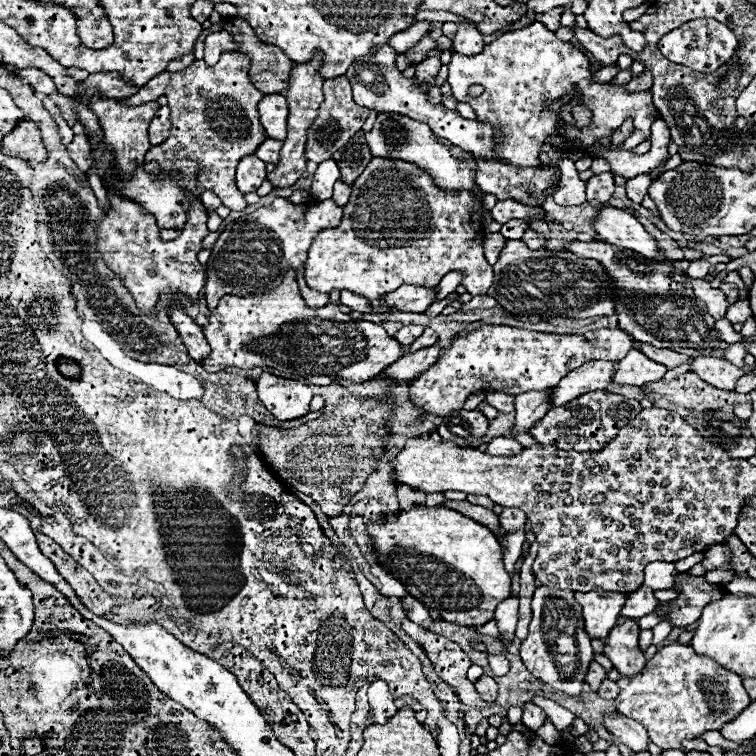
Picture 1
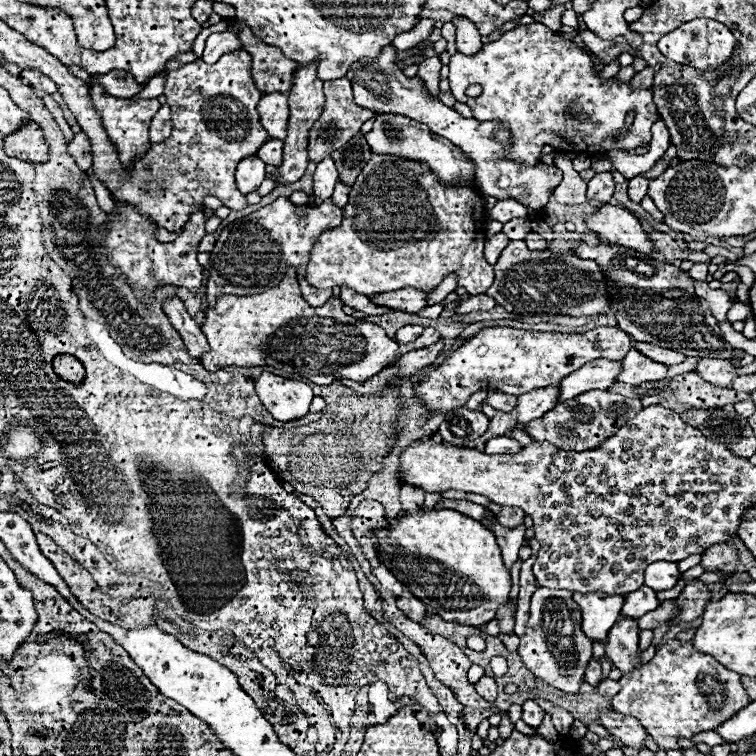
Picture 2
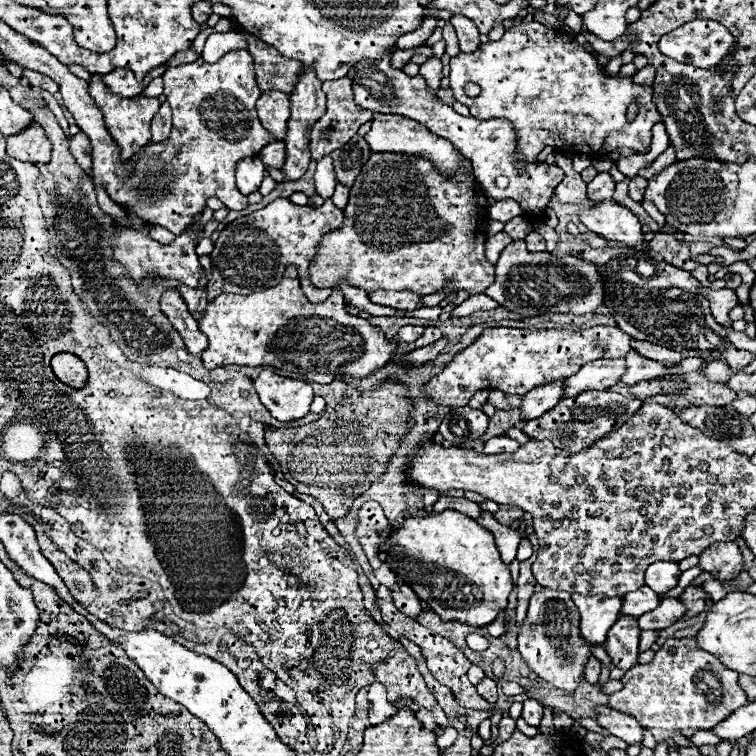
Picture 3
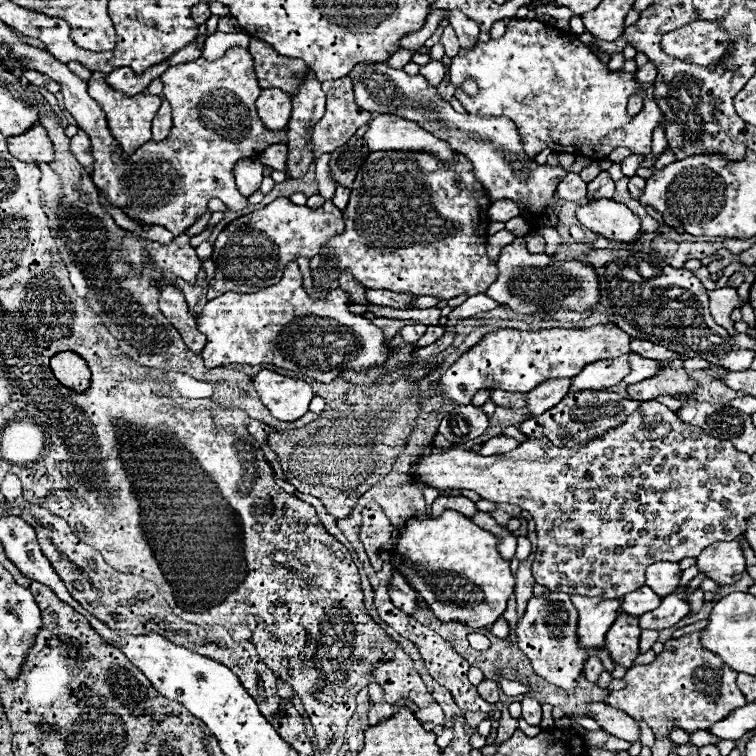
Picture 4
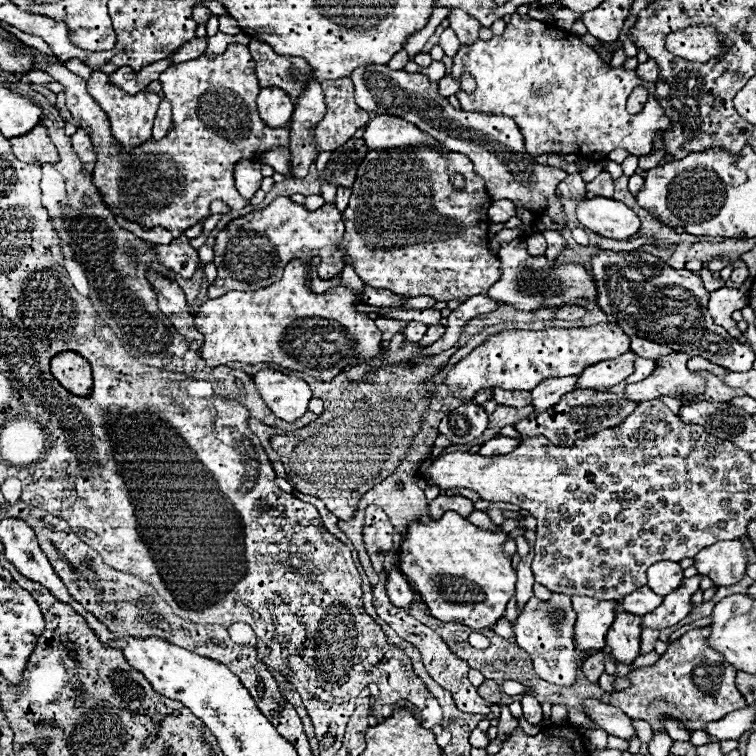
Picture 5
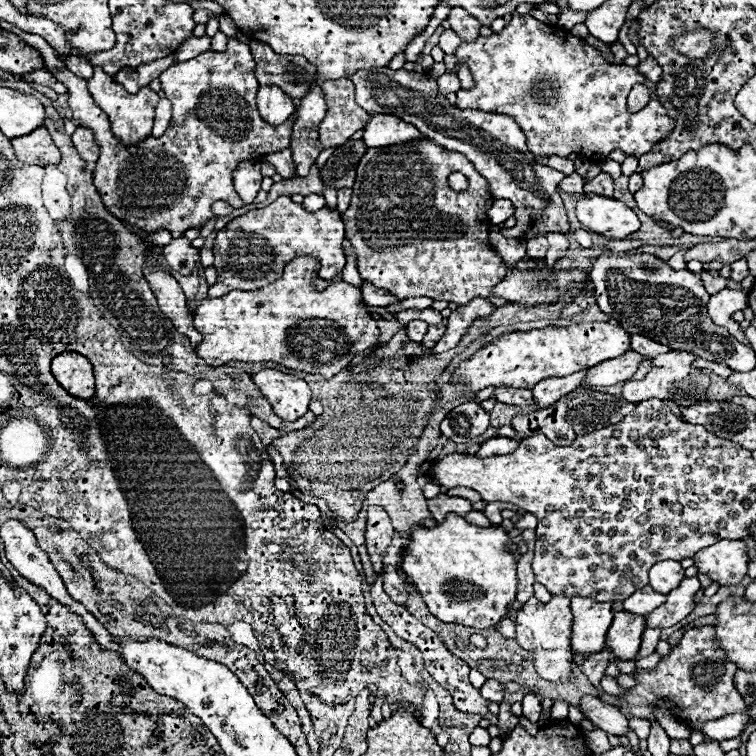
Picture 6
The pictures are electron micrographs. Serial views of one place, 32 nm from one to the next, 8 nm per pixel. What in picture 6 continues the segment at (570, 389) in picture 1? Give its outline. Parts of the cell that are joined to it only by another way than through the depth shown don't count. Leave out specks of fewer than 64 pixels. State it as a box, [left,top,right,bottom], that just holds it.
[584,350,646,388]

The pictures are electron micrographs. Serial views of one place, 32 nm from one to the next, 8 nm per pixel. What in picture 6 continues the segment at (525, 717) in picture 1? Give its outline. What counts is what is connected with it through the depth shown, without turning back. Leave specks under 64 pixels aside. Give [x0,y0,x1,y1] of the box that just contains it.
[522,694,542,723]

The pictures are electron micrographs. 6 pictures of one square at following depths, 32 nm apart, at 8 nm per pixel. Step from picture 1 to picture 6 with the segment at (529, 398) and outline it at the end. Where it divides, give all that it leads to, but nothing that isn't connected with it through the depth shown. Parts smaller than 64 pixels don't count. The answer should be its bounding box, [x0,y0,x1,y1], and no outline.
[532,370,584,408]

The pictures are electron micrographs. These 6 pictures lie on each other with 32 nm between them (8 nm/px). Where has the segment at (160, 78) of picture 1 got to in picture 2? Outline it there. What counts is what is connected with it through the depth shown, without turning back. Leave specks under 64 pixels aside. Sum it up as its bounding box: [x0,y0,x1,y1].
[132,72,166,102]

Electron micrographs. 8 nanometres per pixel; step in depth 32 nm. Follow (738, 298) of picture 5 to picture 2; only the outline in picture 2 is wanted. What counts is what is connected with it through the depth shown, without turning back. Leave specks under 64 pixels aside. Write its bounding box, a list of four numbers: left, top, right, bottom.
[694,280,734,322]

